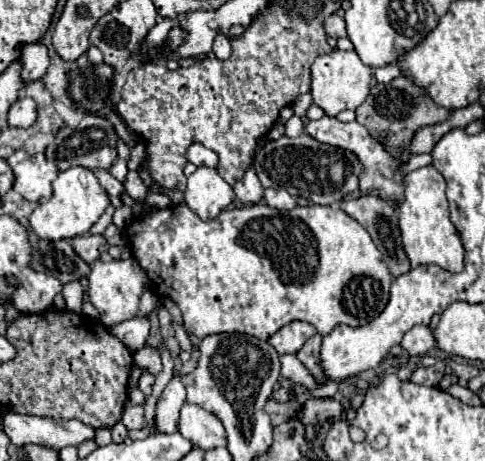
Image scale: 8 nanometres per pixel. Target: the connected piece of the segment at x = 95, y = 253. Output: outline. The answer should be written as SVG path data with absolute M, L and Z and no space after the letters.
M85 234L85 236L75 236L71 240L75 252L87 262L87 264L93 264L101 252L105 252L109 248L105 236L91 236L91 234Z

